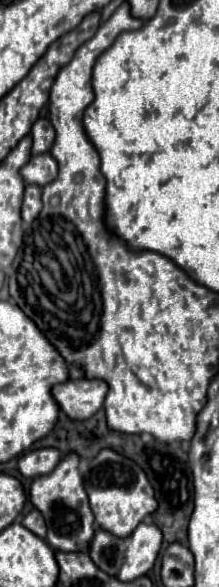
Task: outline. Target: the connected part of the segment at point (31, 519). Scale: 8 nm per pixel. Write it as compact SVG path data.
M34 508L34 510L30 510L30 512L24 516L22 524L24 524L28 530L32 530L36 536L46 538L46 524L44 524L42 514L40 514L36 508Z

